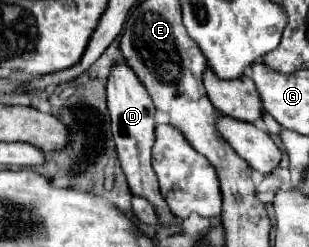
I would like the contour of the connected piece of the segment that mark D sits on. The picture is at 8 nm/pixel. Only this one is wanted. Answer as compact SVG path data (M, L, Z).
M126 62L116 64L110 72L110 80L108 80L108 112L112 118L112 132L114 132L114 142L116 142L116 150L118 150L118 158L122 164L122 172L130 184L130 190L134 196L140 196L144 200L148 200L150 204L156 206L158 214L160 214L160 222L162 226L172 226L176 224L176 220L170 216L170 210L160 194L158 188L158 178L152 170L150 164L150 148L154 144L154 114L156 108L146 92L146 88L140 84L140 80L136 78L136 74L132 72L132 68L128 68Z

